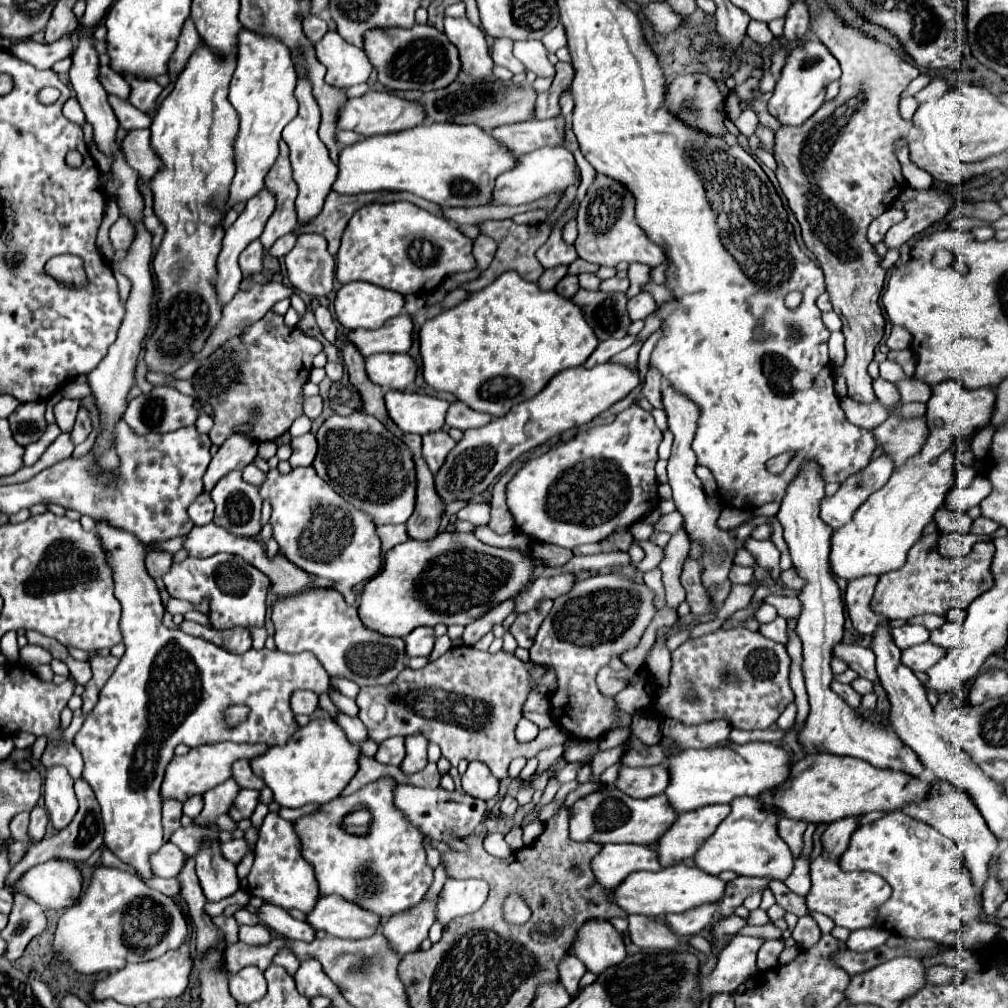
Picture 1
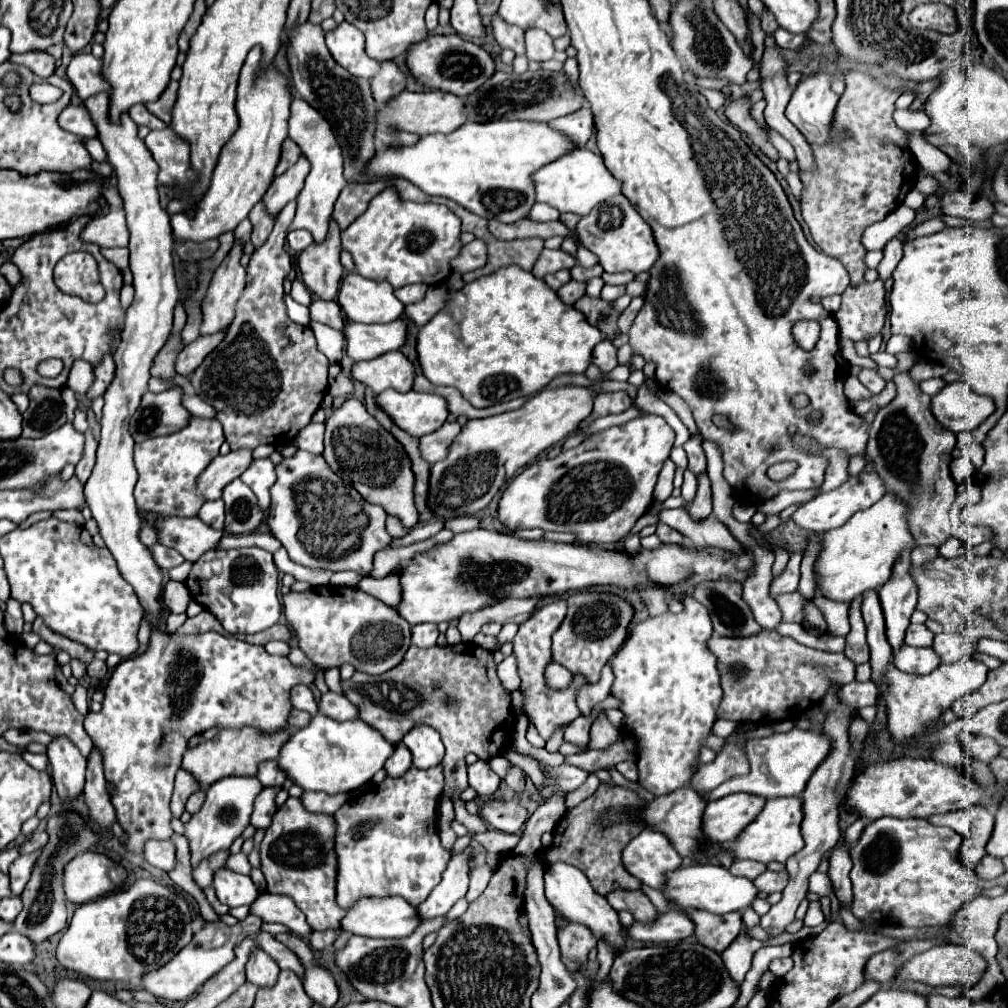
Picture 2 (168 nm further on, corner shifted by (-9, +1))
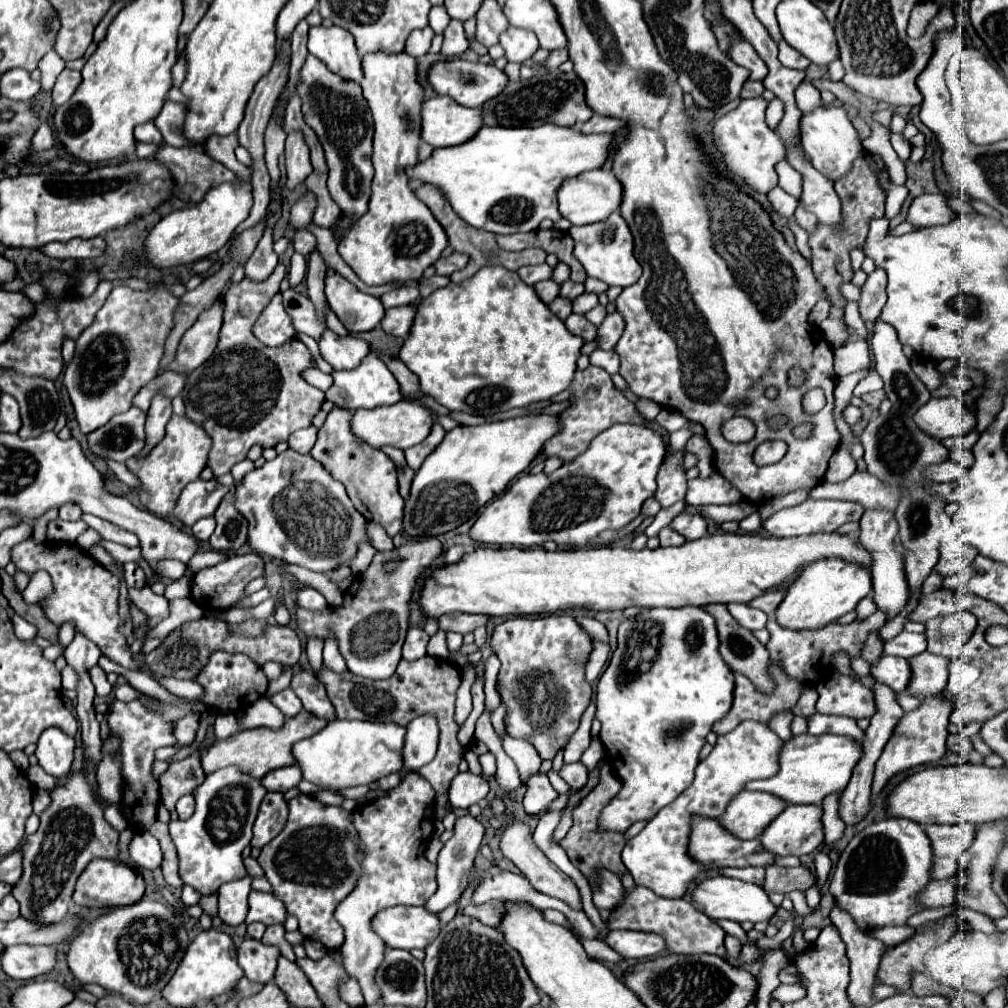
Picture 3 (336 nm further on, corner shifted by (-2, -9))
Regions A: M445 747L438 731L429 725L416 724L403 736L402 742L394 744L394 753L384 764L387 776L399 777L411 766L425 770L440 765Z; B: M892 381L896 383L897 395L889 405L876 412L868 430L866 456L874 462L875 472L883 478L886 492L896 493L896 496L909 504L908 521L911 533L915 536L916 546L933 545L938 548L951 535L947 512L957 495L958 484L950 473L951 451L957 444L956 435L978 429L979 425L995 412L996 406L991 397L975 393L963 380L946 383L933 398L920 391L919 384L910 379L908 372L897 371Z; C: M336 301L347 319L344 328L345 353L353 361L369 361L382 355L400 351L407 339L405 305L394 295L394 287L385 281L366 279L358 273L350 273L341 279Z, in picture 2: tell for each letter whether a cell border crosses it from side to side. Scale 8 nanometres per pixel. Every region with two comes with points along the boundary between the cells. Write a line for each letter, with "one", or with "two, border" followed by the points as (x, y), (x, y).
A: two, border (402, 741), (410, 752), (412, 765)
B: two, border (931, 398), (930, 411), (932, 415), (955, 435)
C: two, border (403, 317), (398, 317), (386, 323), (347, 322)

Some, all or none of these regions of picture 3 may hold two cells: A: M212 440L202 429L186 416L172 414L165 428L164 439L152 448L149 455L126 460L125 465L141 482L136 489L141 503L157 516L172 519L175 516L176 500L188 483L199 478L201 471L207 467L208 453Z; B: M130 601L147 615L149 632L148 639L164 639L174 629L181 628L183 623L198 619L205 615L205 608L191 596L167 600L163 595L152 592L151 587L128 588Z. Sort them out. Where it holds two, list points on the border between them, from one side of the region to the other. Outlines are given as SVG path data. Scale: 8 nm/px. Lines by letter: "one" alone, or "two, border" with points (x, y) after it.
A: one
B: two, border (169, 600), (167, 617), (149, 630)

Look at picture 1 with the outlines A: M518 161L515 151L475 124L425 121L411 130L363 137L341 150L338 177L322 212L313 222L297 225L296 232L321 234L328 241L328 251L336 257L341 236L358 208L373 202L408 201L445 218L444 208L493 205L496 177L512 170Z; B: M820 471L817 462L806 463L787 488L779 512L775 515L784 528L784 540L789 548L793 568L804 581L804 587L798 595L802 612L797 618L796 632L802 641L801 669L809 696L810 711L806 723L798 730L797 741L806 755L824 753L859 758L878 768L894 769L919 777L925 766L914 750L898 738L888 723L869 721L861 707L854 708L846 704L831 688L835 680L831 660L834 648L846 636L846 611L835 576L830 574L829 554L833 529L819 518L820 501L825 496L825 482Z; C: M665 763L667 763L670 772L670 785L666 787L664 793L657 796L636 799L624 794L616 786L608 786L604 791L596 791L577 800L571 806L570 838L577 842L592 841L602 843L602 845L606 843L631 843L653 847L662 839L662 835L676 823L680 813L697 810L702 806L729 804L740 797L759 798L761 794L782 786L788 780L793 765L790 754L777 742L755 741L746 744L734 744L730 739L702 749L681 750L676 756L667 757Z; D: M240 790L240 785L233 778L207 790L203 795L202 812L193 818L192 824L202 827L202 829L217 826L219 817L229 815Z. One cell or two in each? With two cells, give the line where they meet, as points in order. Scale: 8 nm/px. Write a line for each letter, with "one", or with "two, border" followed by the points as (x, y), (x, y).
A: two, border (333, 191), (353, 194), (381, 189), (404, 190), (433, 201), (442, 209)
B: one
C: two, border (664, 793), (667, 801), (678, 815)
D: one

